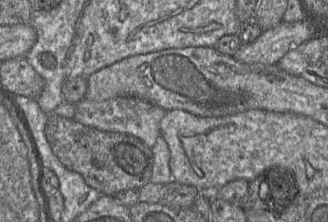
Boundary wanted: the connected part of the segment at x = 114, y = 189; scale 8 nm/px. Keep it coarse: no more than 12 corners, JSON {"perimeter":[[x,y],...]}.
{"perimeter":[[50,113],[62,165],[102,195],[150,182],[152,149]]}

